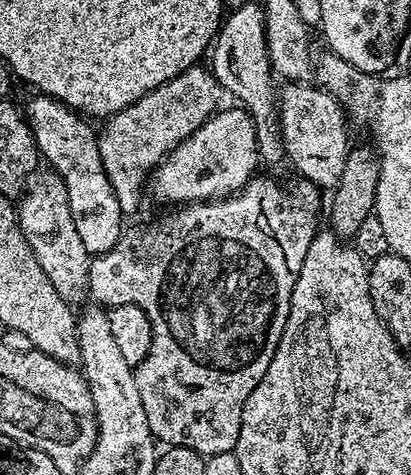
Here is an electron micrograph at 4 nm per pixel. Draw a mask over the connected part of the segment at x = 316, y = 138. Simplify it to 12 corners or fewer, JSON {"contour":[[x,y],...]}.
{"contour":[[312,83],[278,89],[280,137],[331,191],[350,148],[344,106]]}

